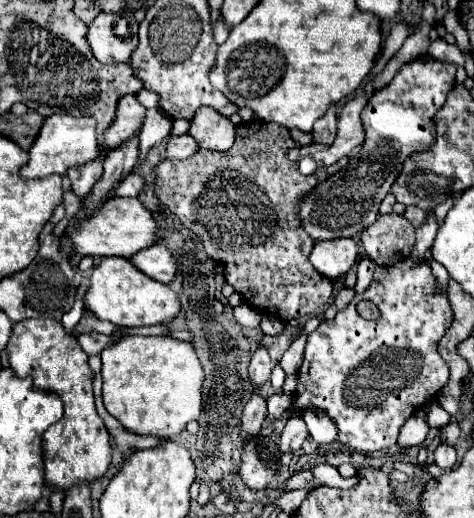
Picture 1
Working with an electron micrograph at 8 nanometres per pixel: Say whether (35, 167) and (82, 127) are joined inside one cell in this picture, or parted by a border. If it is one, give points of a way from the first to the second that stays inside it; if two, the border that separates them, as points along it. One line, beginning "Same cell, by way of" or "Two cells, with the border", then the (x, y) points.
Same cell, by way of (36, 157)

